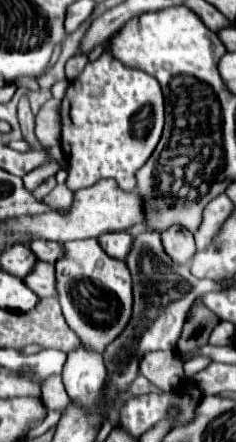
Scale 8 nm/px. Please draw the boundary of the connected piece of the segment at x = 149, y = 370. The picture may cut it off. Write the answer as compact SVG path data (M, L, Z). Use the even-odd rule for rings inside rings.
M146 352L140 360L140 372L160 390L174 390L186 378L180 360L172 352Z

